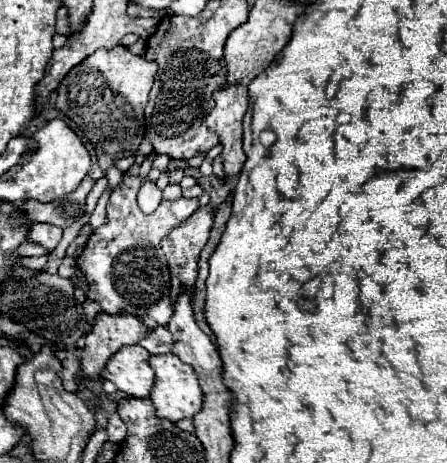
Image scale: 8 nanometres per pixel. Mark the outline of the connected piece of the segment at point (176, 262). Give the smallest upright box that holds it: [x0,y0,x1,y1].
[162,204,214,302]

